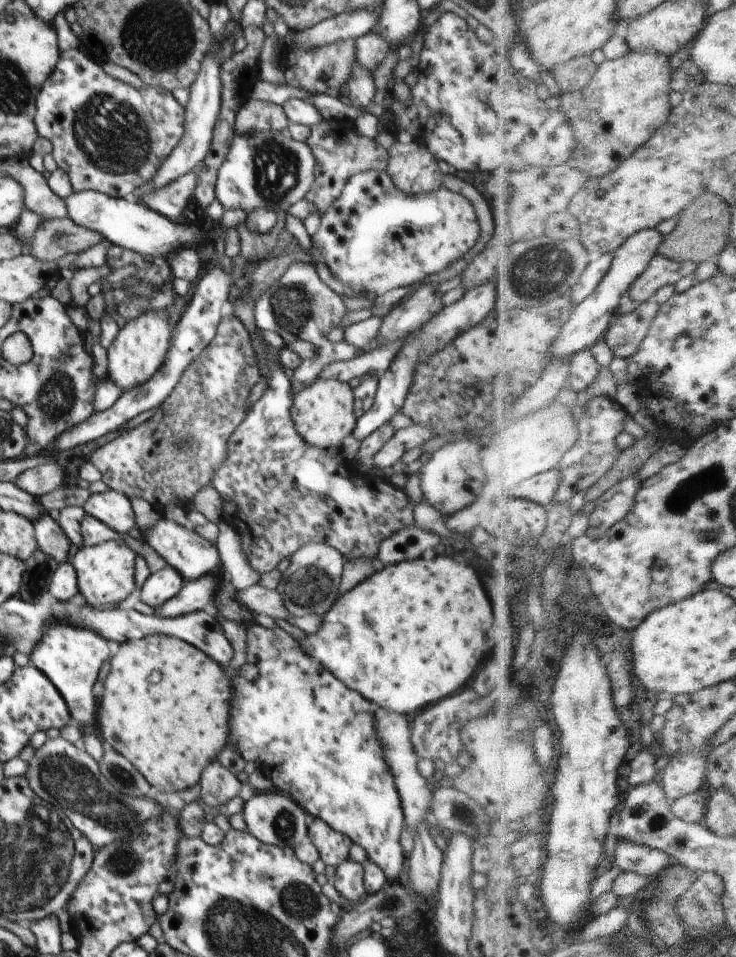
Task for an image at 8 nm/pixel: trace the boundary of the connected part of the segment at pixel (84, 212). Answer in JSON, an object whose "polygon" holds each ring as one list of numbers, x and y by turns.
{"polygon":[[73,191,65,199,62,211,77,225,101,234,106,242,142,255,169,258,182,249,196,251,204,238,204,231,198,226,174,223,167,216,134,199,116,198,98,191]]}

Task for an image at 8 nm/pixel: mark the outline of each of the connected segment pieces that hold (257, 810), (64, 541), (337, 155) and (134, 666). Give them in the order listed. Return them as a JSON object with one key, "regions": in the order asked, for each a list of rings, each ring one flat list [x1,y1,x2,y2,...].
{"regions":[[[278,790,256,792,245,802,243,814,247,831,263,843,277,847,288,845,290,848,298,846,308,839,309,816,307,812,290,796]],[[42,514,37,521,32,522,39,549,44,554,54,558,60,565,62,563,68,563,71,542,56,521,55,516]],[[322,118,310,128,311,133,305,143,311,148,316,159,315,183,310,187,305,199,315,204,322,214,339,198,351,176,371,170,384,171,388,154,387,149,374,139,360,135,350,123]],[[148,635,119,644,99,699,104,738,122,752,138,772,154,786,154,792,173,793,199,784,203,770,218,754,230,736,228,712,231,703,231,680,221,664,185,640,168,635]]]}

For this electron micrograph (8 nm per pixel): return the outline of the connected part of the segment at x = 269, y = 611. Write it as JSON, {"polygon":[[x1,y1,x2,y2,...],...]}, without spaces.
{"polygon":[[258,583,246,590,236,592,237,599,254,615,268,615,273,619,286,620,291,612,284,606,280,594,276,589,270,590]]}

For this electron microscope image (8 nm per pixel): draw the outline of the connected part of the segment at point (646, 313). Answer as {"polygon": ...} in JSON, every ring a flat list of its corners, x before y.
{"polygon":[[652,298,647,303,642,303,633,313,617,318,604,336,604,341,614,356,630,361,640,352,641,344,644,344,651,333,652,325,662,307,663,305]]}

